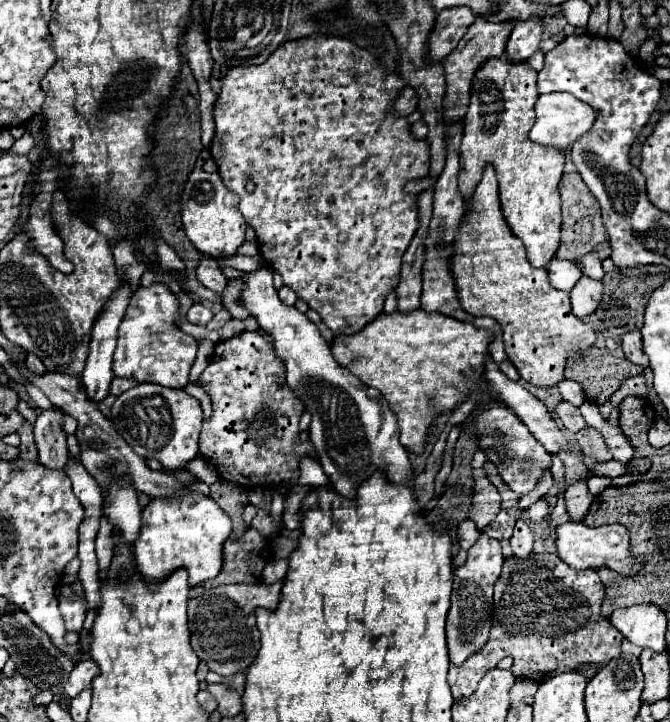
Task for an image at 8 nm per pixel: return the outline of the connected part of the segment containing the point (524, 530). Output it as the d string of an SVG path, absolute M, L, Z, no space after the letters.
M524 520L516 522L514 534L510 538L510 544L512 544L512 554L516 558L528 558L532 554L534 536L532 536L532 532L530 532L530 528L528 528L528 524Z

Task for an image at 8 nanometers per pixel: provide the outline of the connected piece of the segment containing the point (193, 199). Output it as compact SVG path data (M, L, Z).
M194 168L182 192L182 222L188 240L206 256L232 256L244 242L246 222L236 206L236 196L220 182L220 174Z

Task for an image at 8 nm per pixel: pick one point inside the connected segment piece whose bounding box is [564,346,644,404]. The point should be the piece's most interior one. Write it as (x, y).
(600, 374)

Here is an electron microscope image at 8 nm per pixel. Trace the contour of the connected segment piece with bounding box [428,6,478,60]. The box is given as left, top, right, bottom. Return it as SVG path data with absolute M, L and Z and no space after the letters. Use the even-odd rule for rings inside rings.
M454 6L450 10L440 10L436 14L436 26L430 32L428 48L432 60L444 60L456 44L462 40L470 24L478 18L476 12L468 10L468 6Z

